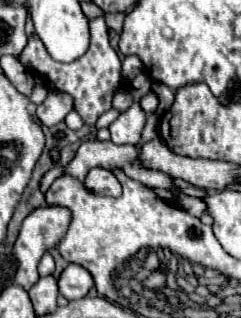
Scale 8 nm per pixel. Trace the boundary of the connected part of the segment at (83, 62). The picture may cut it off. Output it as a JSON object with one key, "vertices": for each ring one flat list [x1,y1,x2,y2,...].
{"vertices":[[96,17,90,21,90,47,88,51,72,61,72,63,60,63,54,61,44,43,40,43,38,35,32,33,28,37,28,45,24,47,24,51,18,55,18,61,28,69,28,71,38,71,38,75,42,75,46,79,46,83,62,93,68,93,74,99,74,109,80,113,80,117,84,119,86,125,94,125,96,119,112,107,112,97,118,89,124,87,124,79,122,79,122,61,116,55,116,51,112,49,110,41,108,41,108,27,104,17]]}

